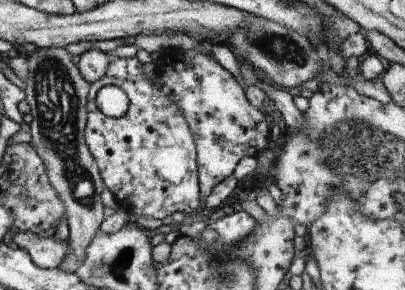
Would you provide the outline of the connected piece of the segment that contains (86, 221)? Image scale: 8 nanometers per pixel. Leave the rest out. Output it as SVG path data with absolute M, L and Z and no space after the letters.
M38 48L27 61L29 75L25 80L25 99L32 114L32 122L27 127L32 136L30 143L45 161L50 184L53 184L65 202L65 218L69 225L69 247L57 267L64 272L75 273L86 258L85 250L105 219L104 206L100 200L105 184L85 141L87 96L91 84L72 63L72 57L65 48Z

